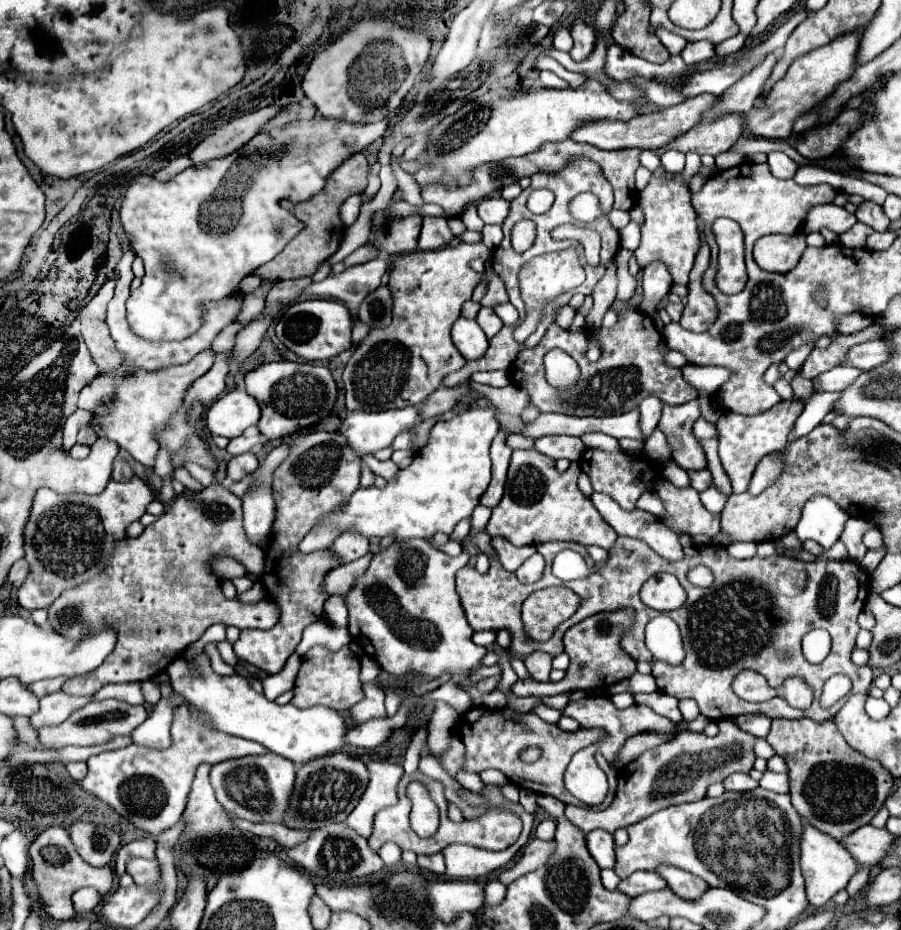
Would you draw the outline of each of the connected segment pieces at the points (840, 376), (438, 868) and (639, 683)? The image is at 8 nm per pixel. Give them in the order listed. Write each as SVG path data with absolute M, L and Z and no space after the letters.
M834 367L826 373L820 373L818 385L814 385L814 393L832 393L832 391L842 391L852 383L862 371L856 371L854 367Z
M441 852L436 855L418 855L417 864L438 875L444 874L446 869L444 856Z
M634 673L630 677L630 691L632 693L652 693L656 687L654 677L652 675L642 675L642 673Z

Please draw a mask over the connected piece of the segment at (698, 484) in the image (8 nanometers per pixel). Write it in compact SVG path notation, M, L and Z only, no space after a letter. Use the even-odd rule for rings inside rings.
M704 469L704 471L690 471L688 475L690 475L692 487L696 491L706 491L708 487L712 487L712 475L710 475L708 469Z

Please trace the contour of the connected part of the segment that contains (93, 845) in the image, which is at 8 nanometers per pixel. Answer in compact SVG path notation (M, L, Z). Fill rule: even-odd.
M74 821L68 833L80 857L92 867L108 865L120 845L120 835L112 827L90 821Z

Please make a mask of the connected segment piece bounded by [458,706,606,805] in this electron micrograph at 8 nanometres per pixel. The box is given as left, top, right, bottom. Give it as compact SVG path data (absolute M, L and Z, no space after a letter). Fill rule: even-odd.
M483 706L472 707L458 721L458 735L466 747L466 763L464 763L466 771L480 773L484 769L498 769L516 787L552 795L566 805L578 805L580 801L568 795L568 789L564 787L562 781L564 767L570 763L572 755L578 749L584 749L592 743L600 743L602 739L606 739L604 733L606 731L602 729L578 729L574 733L568 733L558 729L556 725L542 721L534 713L516 713L508 707L492 709ZM530 747L540 749L540 759L534 763L524 763L520 759L520 753Z

